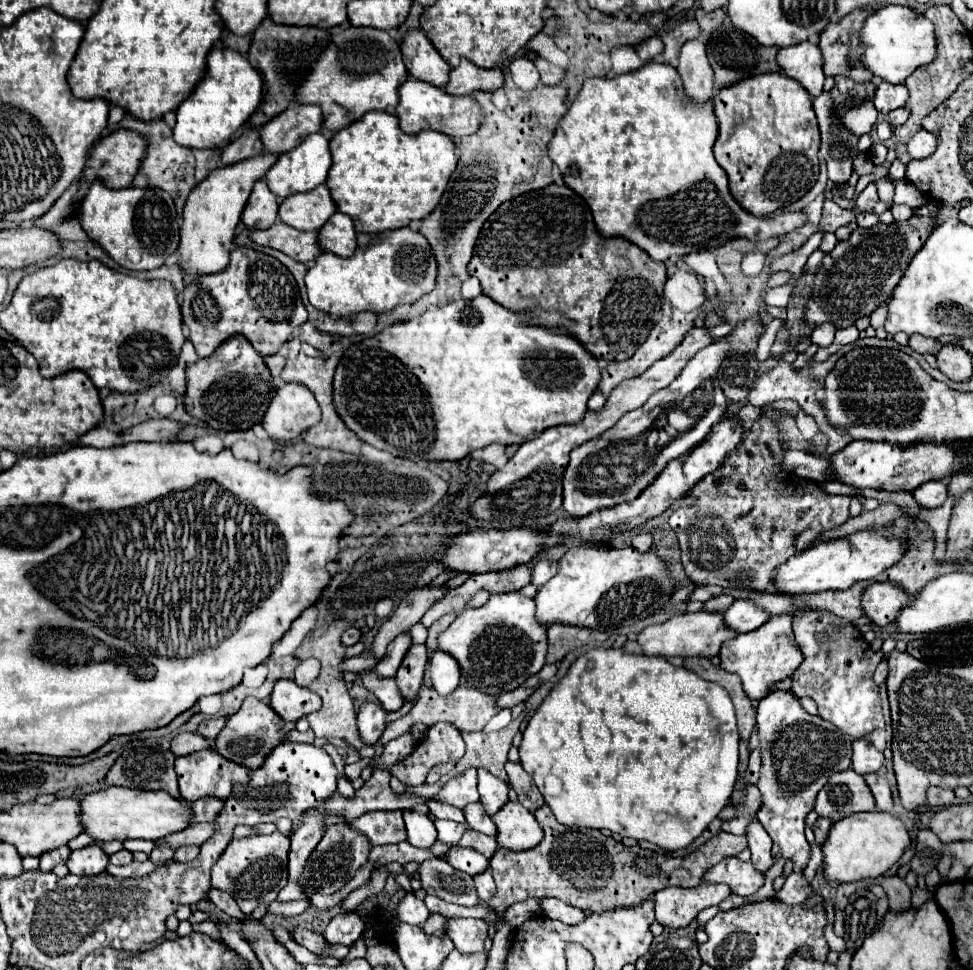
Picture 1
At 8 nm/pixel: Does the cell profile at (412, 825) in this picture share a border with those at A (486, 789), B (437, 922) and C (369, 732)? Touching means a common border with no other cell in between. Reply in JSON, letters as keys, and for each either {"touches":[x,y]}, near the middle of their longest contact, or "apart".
{"A":"apart","B":"apart","C":"apart"}

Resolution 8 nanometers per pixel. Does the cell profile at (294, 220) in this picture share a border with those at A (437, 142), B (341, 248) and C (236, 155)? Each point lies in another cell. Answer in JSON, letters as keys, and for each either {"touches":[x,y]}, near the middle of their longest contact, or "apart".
{"A":{"touches":[331,196]},"B":{"touches":[326,221]},"C":"apart"}

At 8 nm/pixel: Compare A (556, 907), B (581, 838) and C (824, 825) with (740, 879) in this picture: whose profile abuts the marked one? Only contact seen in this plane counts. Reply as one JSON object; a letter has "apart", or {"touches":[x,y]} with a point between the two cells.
{"A":"apart","B":{"touches":[717,863]},"C":"apart"}

